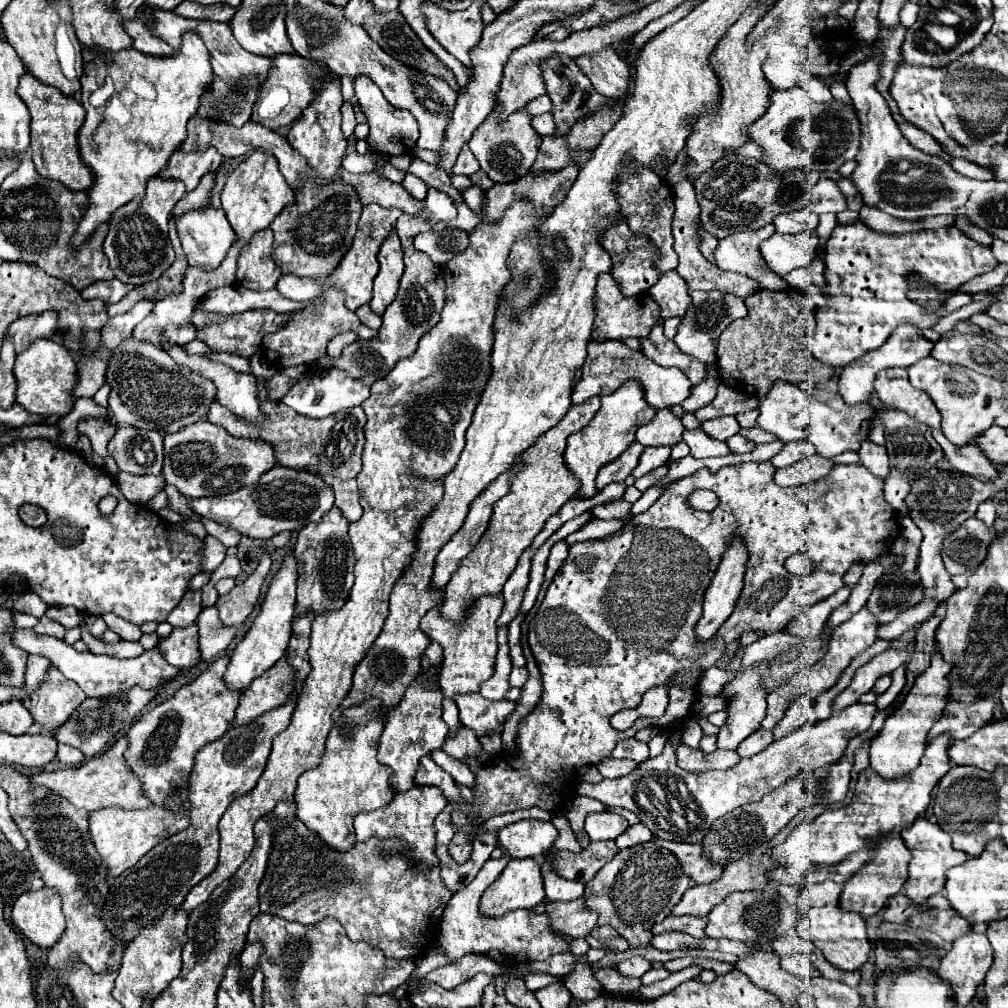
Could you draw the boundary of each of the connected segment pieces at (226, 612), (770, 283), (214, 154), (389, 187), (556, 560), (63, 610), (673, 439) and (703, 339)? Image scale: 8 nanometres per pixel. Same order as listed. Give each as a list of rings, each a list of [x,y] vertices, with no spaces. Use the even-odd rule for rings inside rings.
[[[263,552],[257,570],[243,584],[235,586],[229,594],[219,596],[215,608],[219,610],[219,618],[223,626],[239,626],[251,614],[253,606],[257,604],[261,584],[269,572],[269,566],[271,566],[269,554]]]
[[[767,224],[759,230],[735,232],[723,240],[715,250],[715,260],[721,270],[749,274],[749,278],[757,280],[765,290],[785,290],[789,284],[771,270],[761,270],[765,260],[761,260],[759,244],[775,232],[773,224]]]
[[[207,148],[203,154],[183,154],[183,152],[177,152],[169,158],[169,166],[161,172],[163,176],[167,178],[179,178],[185,186],[187,186],[187,192],[191,192],[193,188],[197,188],[197,184],[201,182],[201,178],[209,172],[215,172],[221,164],[221,154],[215,150],[215,148]]]
[[[341,170],[339,176],[343,178],[343,182],[357,188],[363,204],[377,202],[381,206],[395,206],[395,208],[401,208],[407,214],[417,214],[421,210],[421,202],[413,200],[403,190],[401,184],[385,180],[385,178],[377,176],[375,172],[371,172],[371,174],[349,174],[349,172]]]
[[[565,540],[557,542],[557,544],[555,544],[555,546],[551,548],[551,554],[549,554],[549,558],[547,558],[547,570],[545,570],[545,582],[541,584],[541,592],[539,592],[539,598],[537,598],[537,604],[535,604],[535,606],[539,606],[539,604],[541,604],[541,600],[543,600],[543,594],[545,594],[547,586],[551,584],[553,576],[555,576],[555,574],[559,572],[559,566],[563,566],[563,562],[565,562],[567,554],[569,554],[569,544],[567,544]]]
[[[52,606],[47,609],[44,615],[61,623],[66,629],[79,626],[84,618],[83,614],[73,607]]]
[[[655,410],[653,420],[637,430],[637,440],[643,446],[675,446],[681,442],[683,430],[681,420],[671,410]]]
[[[711,290],[711,292],[691,292],[693,304],[689,306],[687,314],[681,318],[681,326],[675,336],[675,344],[685,352],[695,358],[699,358],[703,364],[713,364],[715,362],[715,348],[717,348],[717,338],[721,332],[737,318],[747,316],[747,308],[743,298],[737,298],[735,294],[725,294],[721,290]]]

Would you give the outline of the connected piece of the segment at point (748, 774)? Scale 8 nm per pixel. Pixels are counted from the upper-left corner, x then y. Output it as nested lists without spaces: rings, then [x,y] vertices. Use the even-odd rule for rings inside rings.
[[[857,701],[845,710],[835,710],[827,720],[803,724],[793,734],[769,744],[763,752],[755,754],[753,758],[741,758],[729,770],[707,770],[701,774],[683,770],[677,766],[673,746],[667,742],[661,756],[647,758],[645,762],[637,764],[637,768],[629,776],[604,779],[595,785],[578,782],[575,791],[577,794],[597,799],[607,806],[627,808],[635,812],[639,820],[653,832],[653,836],[661,840],[691,844],[701,842],[709,832],[709,826],[723,814],[747,802],[761,800],[763,794],[769,794],[773,788],[781,786],[799,770],[811,772],[819,766],[829,766],[837,762],[845,752],[849,740],[869,730],[875,712],[875,704],[861,704]],[[637,792],[643,794],[643,802],[635,800]],[[701,812],[705,816],[701,816]]]

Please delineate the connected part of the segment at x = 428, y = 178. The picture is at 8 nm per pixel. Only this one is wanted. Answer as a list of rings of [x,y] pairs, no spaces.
[[[417,158],[411,160],[409,170],[411,170],[411,174],[419,176],[419,178],[421,178],[425,184],[429,184],[431,188],[437,188],[437,190],[445,192],[455,204],[463,204],[463,202],[465,202],[465,200],[463,200],[463,194],[461,194],[459,190],[455,190],[453,184],[449,182],[449,174],[445,174],[445,170],[435,168],[435,166],[431,166],[431,164],[425,164],[425,162],[417,160]]]

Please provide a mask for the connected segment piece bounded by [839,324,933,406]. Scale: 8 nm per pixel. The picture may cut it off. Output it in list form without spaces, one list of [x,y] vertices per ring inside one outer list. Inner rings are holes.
[[[901,324],[891,336],[889,340],[877,348],[877,350],[871,350],[869,354],[861,356],[859,360],[847,364],[839,376],[839,394],[841,398],[849,404],[849,406],[857,406],[861,402],[869,402],[871,394],[873,394],[873,382],[875,382],[875,376],[879,370],[883,368],[891,368],[891,366],[899,366],[899,368],[907,368],[915,362],[919,362],[921,358],[927,358],[929,352],[931,352],[933,344],[927,342],[921,334],[919,334],[919,328],[911,326],[911,324]]]

